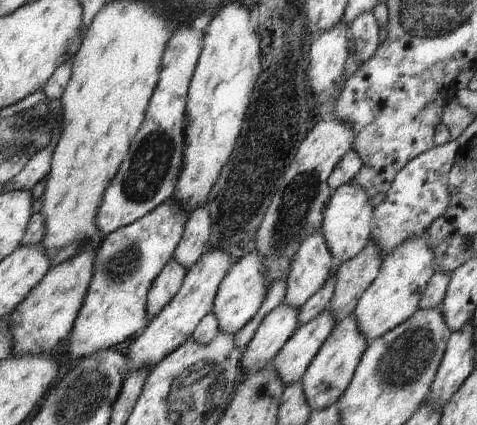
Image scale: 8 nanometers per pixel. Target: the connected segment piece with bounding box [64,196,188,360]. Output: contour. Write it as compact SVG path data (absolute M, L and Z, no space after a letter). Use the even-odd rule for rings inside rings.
M172 196L136 222L103 236L95 250L93 275L83 305L78 311L71 334L67 338L68 343L64 347L70 358L79 360L78 358L94 354L97 350L112 348L112 346L132 338L136 332L144 330L150 321L145 309L148 290L150 290L152 281L173 258L174 249L180 242L187 218L188 213L183 211L183 208Z

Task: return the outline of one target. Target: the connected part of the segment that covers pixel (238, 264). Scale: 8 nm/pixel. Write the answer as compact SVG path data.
M256 250L232 264L219 284L212 305L212 313L218 321L220 331L234 335L258 312L268 291L265 272L265 264L262 264Z

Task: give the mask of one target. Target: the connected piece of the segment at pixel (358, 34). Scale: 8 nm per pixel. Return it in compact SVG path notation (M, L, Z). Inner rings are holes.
M372 11L361 14L349 24L350 37L354 38L354 54L357 61L370 60L380 44L380 28Z

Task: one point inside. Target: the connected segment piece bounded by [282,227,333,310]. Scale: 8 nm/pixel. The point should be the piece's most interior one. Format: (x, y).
(312, 264)

